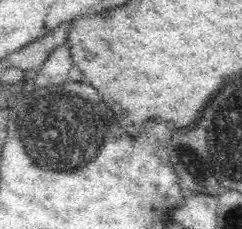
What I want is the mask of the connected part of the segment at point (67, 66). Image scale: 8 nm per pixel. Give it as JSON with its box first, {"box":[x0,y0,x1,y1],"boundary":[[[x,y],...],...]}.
{"box":[34,45,74,88],"boundary":[[[69,45],[62,46],[56,52],[52,52],[43,68],[39,69],[38,76],[34,78],[35,86],[46,88],[66,84],[73,67],[74,61]]]}

